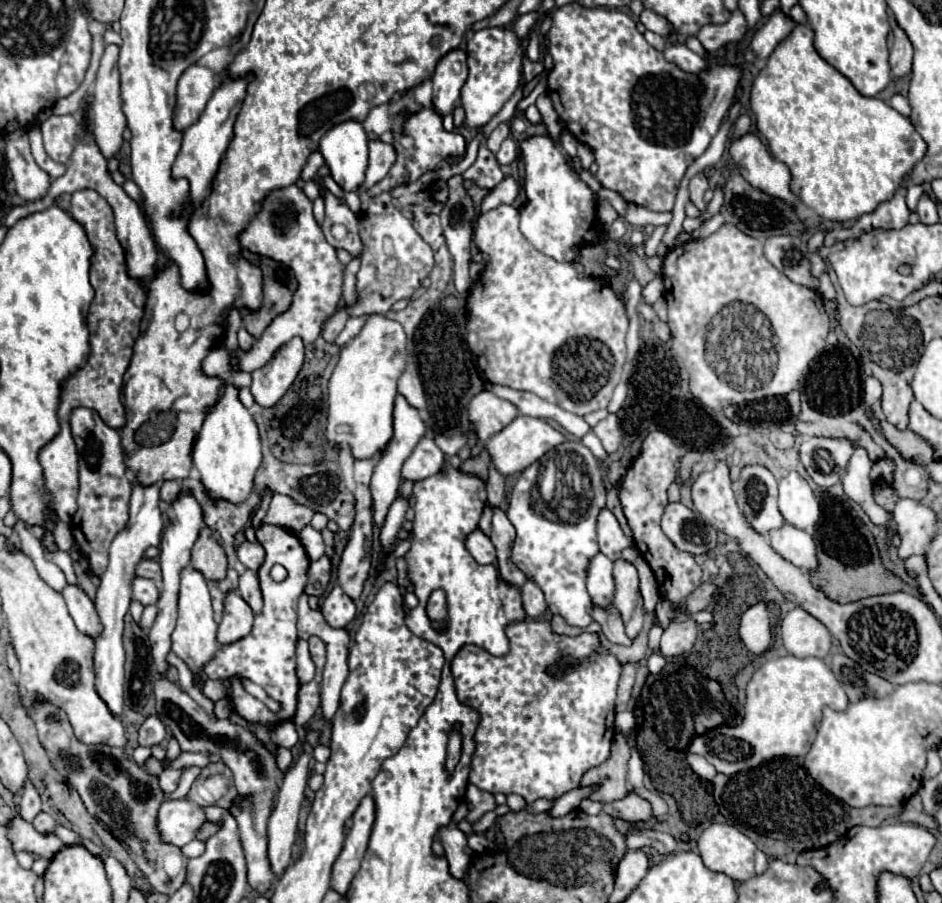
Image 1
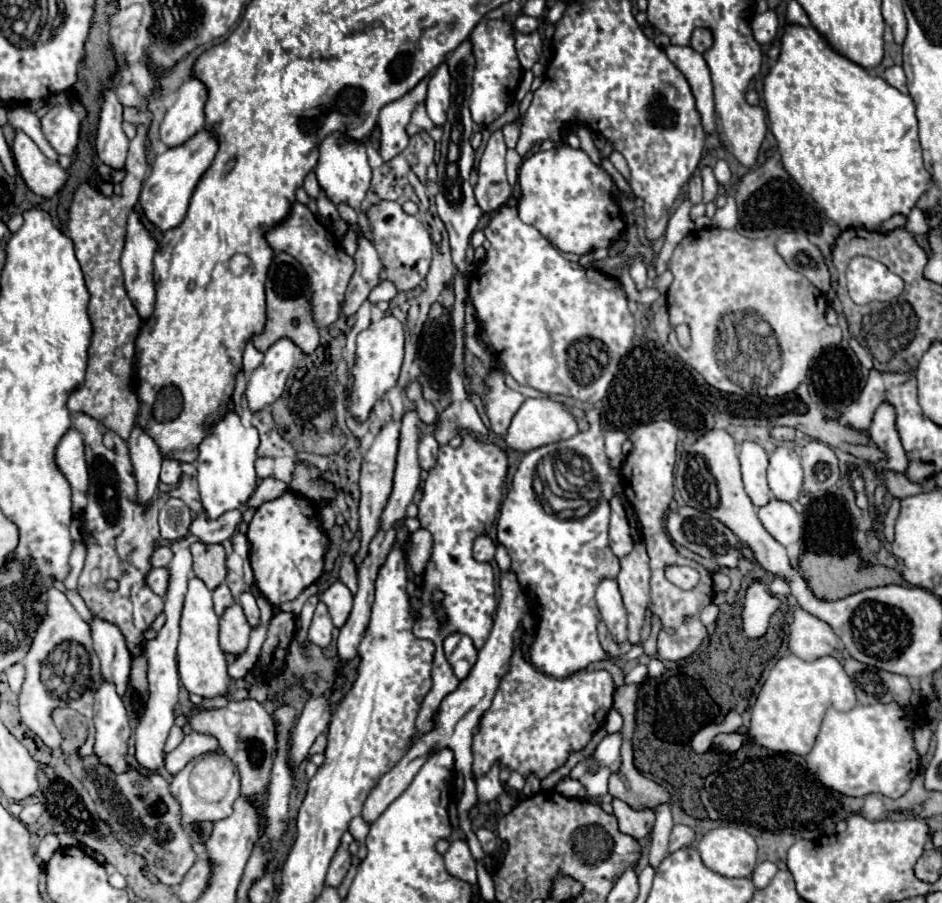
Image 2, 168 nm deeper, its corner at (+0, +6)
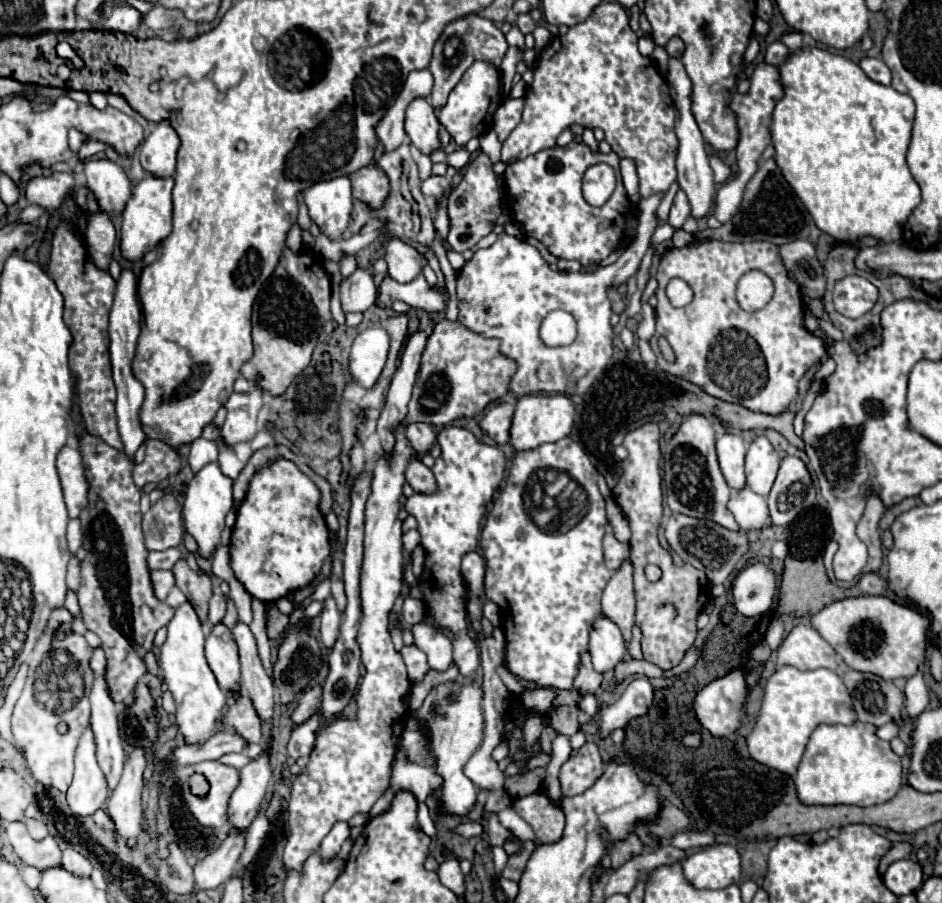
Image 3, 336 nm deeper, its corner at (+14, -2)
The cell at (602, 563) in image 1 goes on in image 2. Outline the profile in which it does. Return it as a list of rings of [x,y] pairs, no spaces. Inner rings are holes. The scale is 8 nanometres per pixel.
[[[603,578],[597,586],[595,600],[601,612],[601,620],[607,624],[609,632],[615,640],[627,640],[627,612],[623,608],[623,600],[619,594],[619,586],[615,578]]]

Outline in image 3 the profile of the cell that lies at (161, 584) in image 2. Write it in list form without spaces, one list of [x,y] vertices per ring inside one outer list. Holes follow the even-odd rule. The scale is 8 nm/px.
[[[153,570],[151,572],[151,580],[153,580],[153,588],[155,588],[155,596],[159,600],[165,600],[169,590],[175,586],[175,576],[171,570]]]

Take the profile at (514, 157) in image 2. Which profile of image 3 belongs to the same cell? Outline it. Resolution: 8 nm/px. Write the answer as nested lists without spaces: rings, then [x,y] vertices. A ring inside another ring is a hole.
[[[495,130],[485,132],[485,136],[481,136],[479,140],[481,140],[481,152],[485,152],[491,162],[499,162],[499,156],[501,156],[501,142],[499,142]]]

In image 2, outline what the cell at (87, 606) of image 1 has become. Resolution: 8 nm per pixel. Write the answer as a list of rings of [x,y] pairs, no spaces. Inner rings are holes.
[[[97,616],[89,622],[93,648],[101,660],[101,672],[105,680],[115,680],[119,694],[123,696],[128,689],[129,666],[131,666],[131,652],[125,644],[125,636],[121,630]]]

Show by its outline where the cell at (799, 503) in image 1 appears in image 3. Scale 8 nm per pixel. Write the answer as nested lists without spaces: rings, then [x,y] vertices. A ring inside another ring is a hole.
[[[757,434],[745,454],[745,476],[749,488],[761,496],[767,496],[777,476],[777,468],[779,454],[763,434]]]

